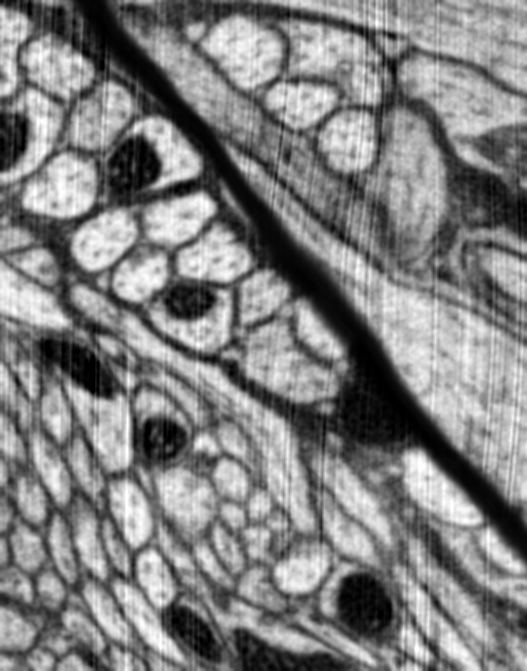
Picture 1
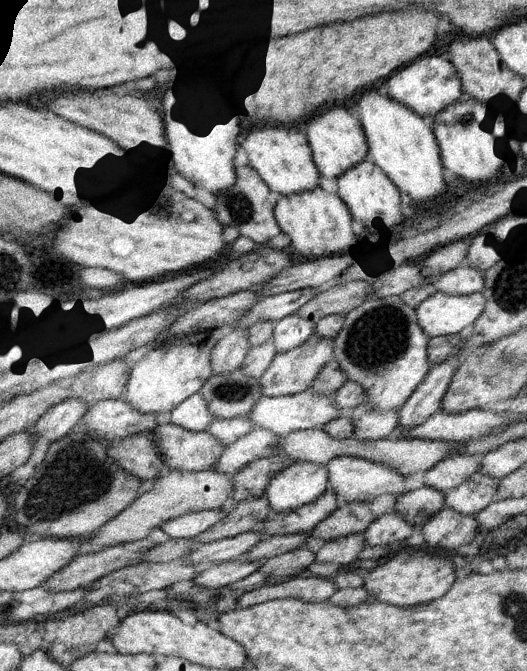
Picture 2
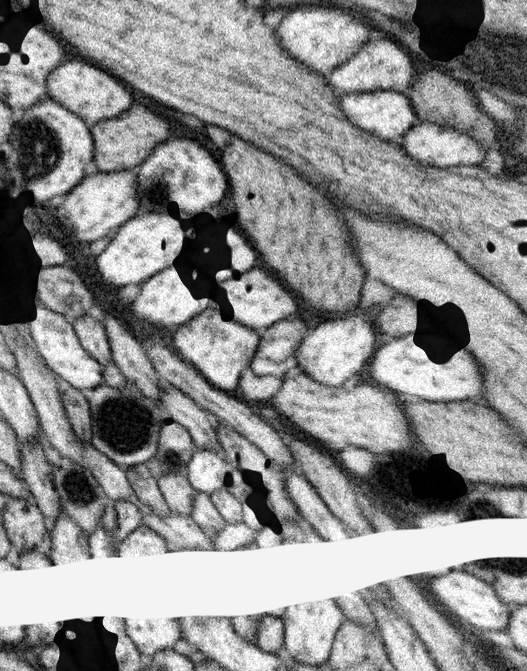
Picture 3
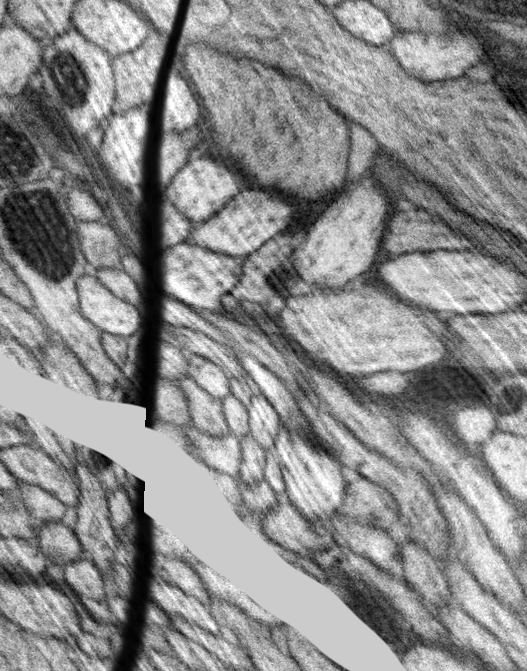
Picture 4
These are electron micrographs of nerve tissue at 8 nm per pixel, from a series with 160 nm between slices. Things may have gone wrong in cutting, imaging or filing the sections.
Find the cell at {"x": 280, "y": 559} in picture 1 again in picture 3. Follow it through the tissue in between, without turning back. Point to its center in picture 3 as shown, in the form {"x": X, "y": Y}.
{"x": 312, "y": 620}

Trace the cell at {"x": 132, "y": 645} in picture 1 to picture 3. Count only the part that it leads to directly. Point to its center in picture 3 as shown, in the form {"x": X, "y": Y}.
{"x": 70, "y": 549}

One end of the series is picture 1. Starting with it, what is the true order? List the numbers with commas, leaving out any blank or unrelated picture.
1, 3, 4, 2

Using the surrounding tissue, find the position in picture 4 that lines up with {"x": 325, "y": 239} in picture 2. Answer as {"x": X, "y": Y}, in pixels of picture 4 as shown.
{"x": 192, "y": 280}

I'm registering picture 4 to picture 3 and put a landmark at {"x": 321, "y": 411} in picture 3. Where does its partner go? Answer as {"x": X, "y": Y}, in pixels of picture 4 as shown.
{"x": 308, "y": 337}

